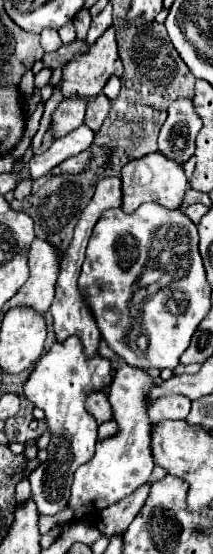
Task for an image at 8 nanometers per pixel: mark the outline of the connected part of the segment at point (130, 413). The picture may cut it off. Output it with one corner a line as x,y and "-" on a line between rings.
122,364
114,374
114,382
110,384
108,398
114,410
114,420
118,422
118,434
106,440
98,440
94,458
84,466
80,466
74,474
72,496
68,504
74,510
78,520
94,522
102,508
126,498
148,480
154,468
154,458
150,452
152,422
148,418
148,402
144,398
148,390
154,386
152,380
154,378
150,378
144,370
132,368
128,364

